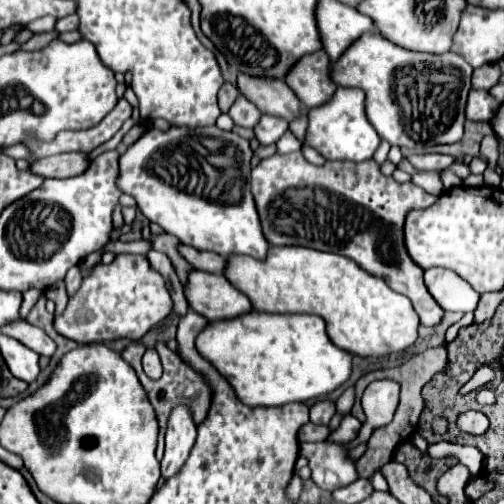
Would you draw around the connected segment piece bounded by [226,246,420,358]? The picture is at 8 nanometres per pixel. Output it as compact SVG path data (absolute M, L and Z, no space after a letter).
M270 246L268 258L264 262L256 262L254 258L228 258L228 262L232 262L232 270L226 274L228 280L234 286L240 286L240 290L252 298L252 306L256 306L256 310L272 314L318 314L326 320L326 332L330 340L350 354L380 358L402 352L418 340L420 320L410 300L394 292L382 278L362 270L350 258L302 246Z

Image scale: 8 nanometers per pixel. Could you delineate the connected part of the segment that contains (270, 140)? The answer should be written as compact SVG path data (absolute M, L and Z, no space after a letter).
M264 114L254 128L254 134L260 140L260 144L276 144L286 130L288 130L288 122L284 122L282 118Z

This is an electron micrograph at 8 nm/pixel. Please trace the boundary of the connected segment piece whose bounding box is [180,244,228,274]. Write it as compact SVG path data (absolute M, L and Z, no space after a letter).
M180 246L180 254L184 254L184 258L196 268L196 270L204 270L204 272L212 272L212 274L224 274L226 272L226 260L220 258L220 254L212 254L212 252L202 252L196 250L192 246Z

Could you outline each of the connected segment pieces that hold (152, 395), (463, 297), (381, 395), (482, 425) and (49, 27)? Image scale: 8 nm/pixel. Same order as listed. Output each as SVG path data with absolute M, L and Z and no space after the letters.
M158 340L156 342L156 352L160 354L162 358L162 366L164 366L164 374L162 378L158 380L150 380L142 370L136 370L146 394L148 394L148 400L156 412L156 420L158 420L158 426L160 426L160 434L158 434L158 448L156 448L155 455L158 460L163 458L164 454L164 428L166 428L166 418L168 418L168 410L180 402L188 402L192 406L192 412L194 412L194 418L196 422L204 422L206 416L208 416L208 410L210 410L210 404L212 404L212 388L206 384L206 380L194 372L192 366L188 366L176 352L172 352L166 342Z
M428 268L424 282L434 300L448 312L474 312L480 302L480 294L456 272L446 268Z
M376 380L372 384L368 384L368 388L364 390L364 396L362 396L366 424L362 424L358 438L346 444L348 450L356 448L358 444L368 442L370 434L376 428L392 422L396 406L398 406L398 392L400 392L400 386L394 380Z
M468 410L468 412L460 414L458 426L470 434L484 434L484 430L488 430L488 418L482 412Z
M44 16L44 18L38 18L38 20L30 22L30 24L28 24L28 30L34 32L34 34L40 34L40 32L54 32L54 24L56 24L56 18Z

